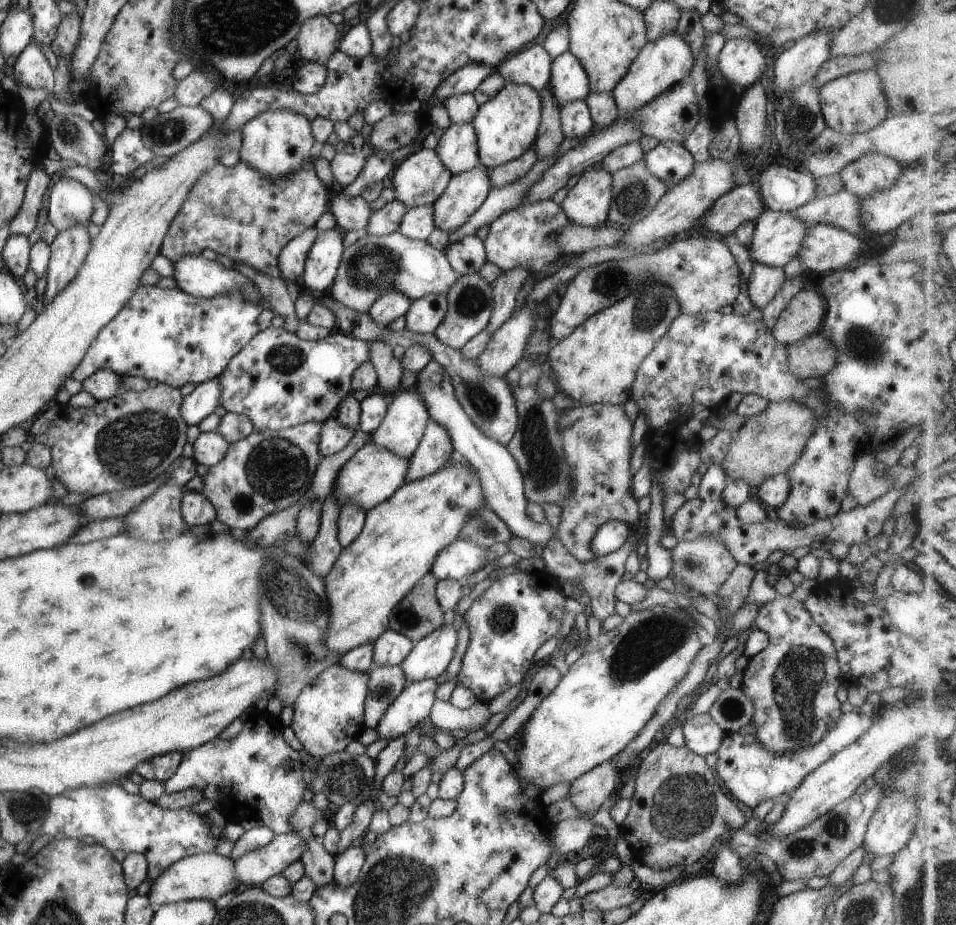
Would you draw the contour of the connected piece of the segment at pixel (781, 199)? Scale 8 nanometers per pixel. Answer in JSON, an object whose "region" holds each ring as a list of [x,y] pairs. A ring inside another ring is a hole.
{"region":[[[767,164],[757,174],[754,180],[761,192],[761,197],[764,204],[766,204],[766,208],[773,211],[784,211],[785,213],[790,213],[814,197],[816,188],[815,177],[812,173],[800,168],[792,170],[788,166],[781,165]]]}

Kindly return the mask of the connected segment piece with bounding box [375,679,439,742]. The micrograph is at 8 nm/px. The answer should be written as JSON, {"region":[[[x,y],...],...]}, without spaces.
{"region":[[[424,679],[409,684],[386,709],[376,725],[378,739],[390,742],[419,725],[431,713],[438,686],[435,679]]]}

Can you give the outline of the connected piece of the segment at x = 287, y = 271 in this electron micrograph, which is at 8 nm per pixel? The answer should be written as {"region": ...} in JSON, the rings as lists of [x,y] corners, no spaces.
{"region":[[[314,226],[295,236],[279,254],[279,269],[284,280],[295,282],[305,269],[308,251],[312,248],[319,230]]]}

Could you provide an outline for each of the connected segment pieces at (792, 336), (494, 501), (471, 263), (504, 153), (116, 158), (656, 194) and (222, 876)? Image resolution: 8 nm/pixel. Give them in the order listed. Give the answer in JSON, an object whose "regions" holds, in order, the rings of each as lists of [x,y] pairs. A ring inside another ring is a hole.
{"regions":[[[[802,289],[780,313],[773,324],[772,336],[784,346],[821,330],[824,307],[822,294]]],[[[433,358],[417,374],[416,390],[426,403],[430,418],[440,423],[450,435],[454,450],[462,453],[467,462],[476,470],[480,479],[486,506],[492,509],[508,525],[511,533],[529,540],[533,545],[541,544],[542,547],[552,538],[558,537],[555,527],[548,522],[538,524],[530,520],[527,515],[527,498],[522,473],[516,459],[510,451],[499,442],[488,438],[466,414],[456,398],[451,376],[446,369]],[[441,373],[443,376],[440,386],[432,386],[430,376]]],[[[466,235],[450,243],[444,250],[452,268],[461,275],[473,275],[486,264],[484,241],[476,235]]],[[[506,83],[488,102],[481,104],[472,122],[477,134],[479,162],[486,168],[494,168],[522,156],[529,148],[533,148],[538,136],[541,119],[541,95],[535,88],[528,85]]],[[[126,127],[111,145],[105,169],[130,178],[139,166],[147,164],[150,167],[154,159],[156,155],[146,148],[140,129]]],[[[644,158],[637,160],[632,166],[617,170],[612,175],[612,202],[607,214],[607,223],[621,228],[628,228],[650,214],[669,189],[663,180],[648,170],[647,161]]],[[[212,851],[184,857],[171,864],[156,880],[154,880],[149,893],[146,895],[159,907],[164,903],[206,899],[216,901],[227,892],[238,892],[242,888],[235,875],[235,864],[230,857],[221,856]]]]}

